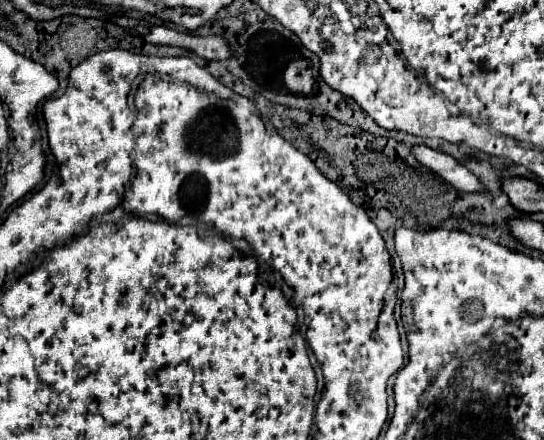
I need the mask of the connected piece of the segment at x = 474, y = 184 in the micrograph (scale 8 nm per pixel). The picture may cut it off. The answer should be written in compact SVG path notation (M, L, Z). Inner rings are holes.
M425 144L413 146L411 154L427 168L437 172L443 180L447 180L451 186L455 186L459 192L483 192L483 186L479 184L477 176L473 176L465 166L461 166L453 156L437 152Z

